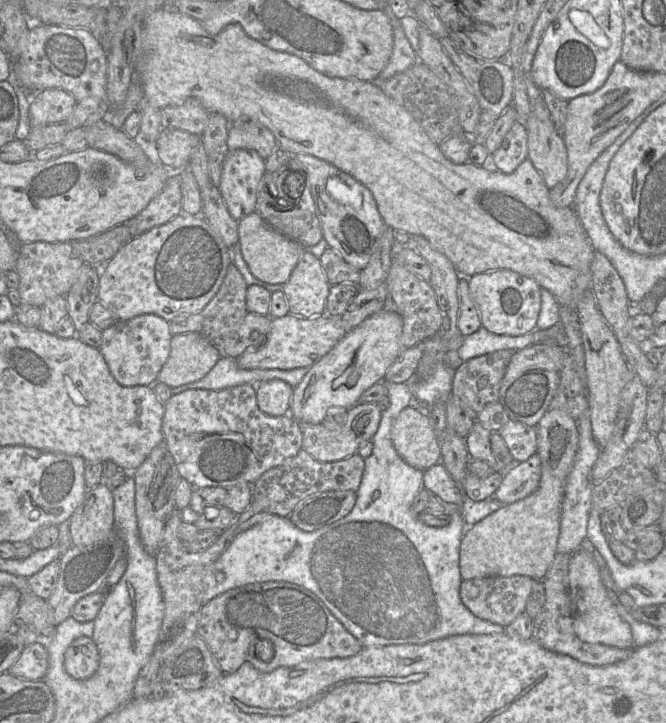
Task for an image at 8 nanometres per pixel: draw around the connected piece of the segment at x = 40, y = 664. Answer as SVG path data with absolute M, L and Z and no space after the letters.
M35 642L26 646L20 657L8 670L10 674L31 681L43 680L48 670L48 650Z

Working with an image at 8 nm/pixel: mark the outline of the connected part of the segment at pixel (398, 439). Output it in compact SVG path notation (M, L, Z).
M407 406L401 410L395 419L391 429L391 439L398 455L411 467L426 471L441 461L440 435L435 432L430 417L411 406Z

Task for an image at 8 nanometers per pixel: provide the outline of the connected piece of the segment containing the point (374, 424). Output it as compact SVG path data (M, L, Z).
M356 403L348 409L347 419L340 429L329 430L322 424L301 424L301 448L319 462L343 460L357 454L363 442L371 441L379 427L381 414L376 403Z

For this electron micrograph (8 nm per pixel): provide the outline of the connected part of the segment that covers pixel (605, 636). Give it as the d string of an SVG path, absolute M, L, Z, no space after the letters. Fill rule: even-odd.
M582 549L571 554L568 581L575 610L574 630L579 639L586 643L634 648L629 624L619 616L610 600L596 562Z

